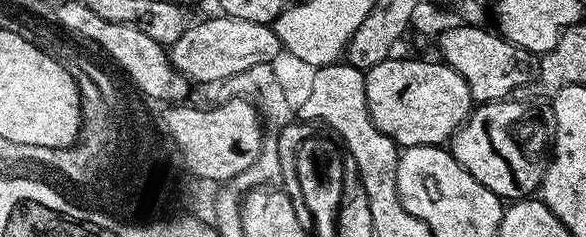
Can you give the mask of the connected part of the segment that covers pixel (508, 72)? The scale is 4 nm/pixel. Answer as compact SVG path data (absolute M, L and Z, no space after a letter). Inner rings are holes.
M459 23L454 29L448 29L436 37L441 60L451 65L468 83L471 102L505 101L511 96L513 89L522 89L526 84L535 80L539 62L535 54L524 47L516 47L508 39L504 39L497 32L489 33L478 25Z

